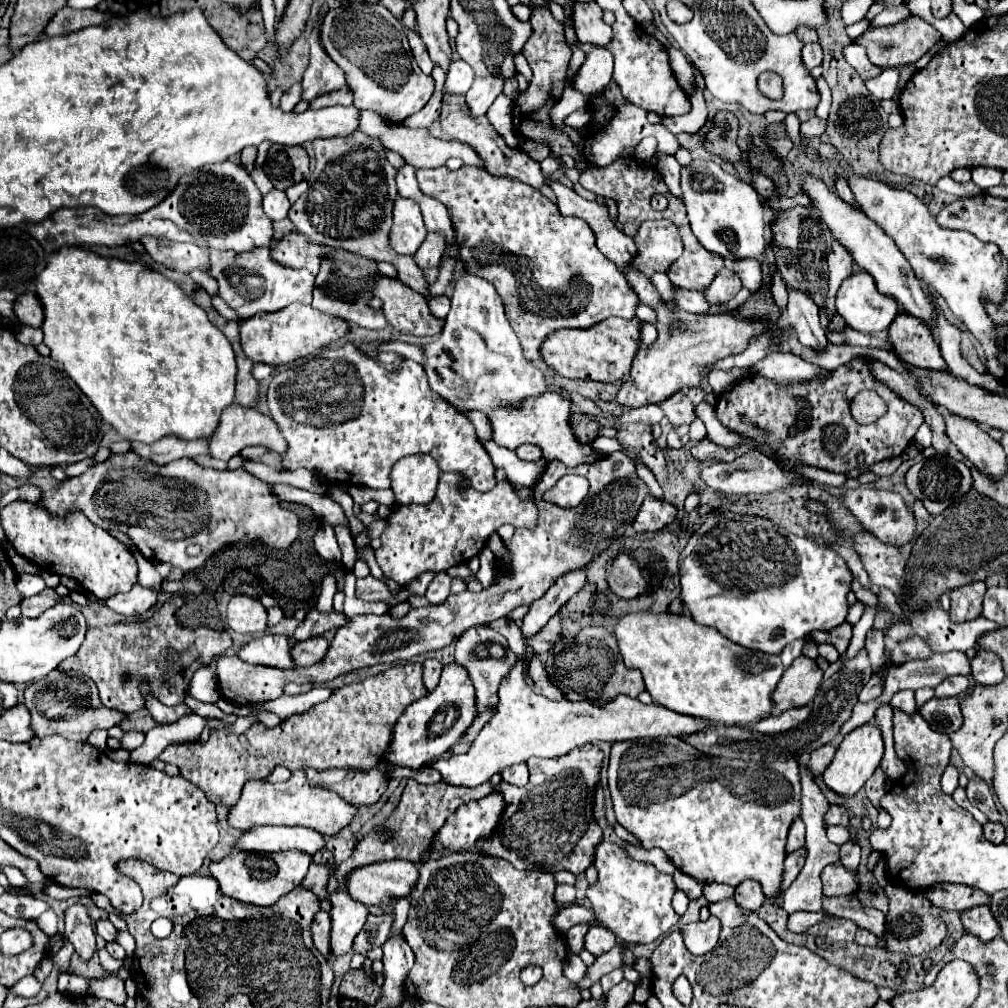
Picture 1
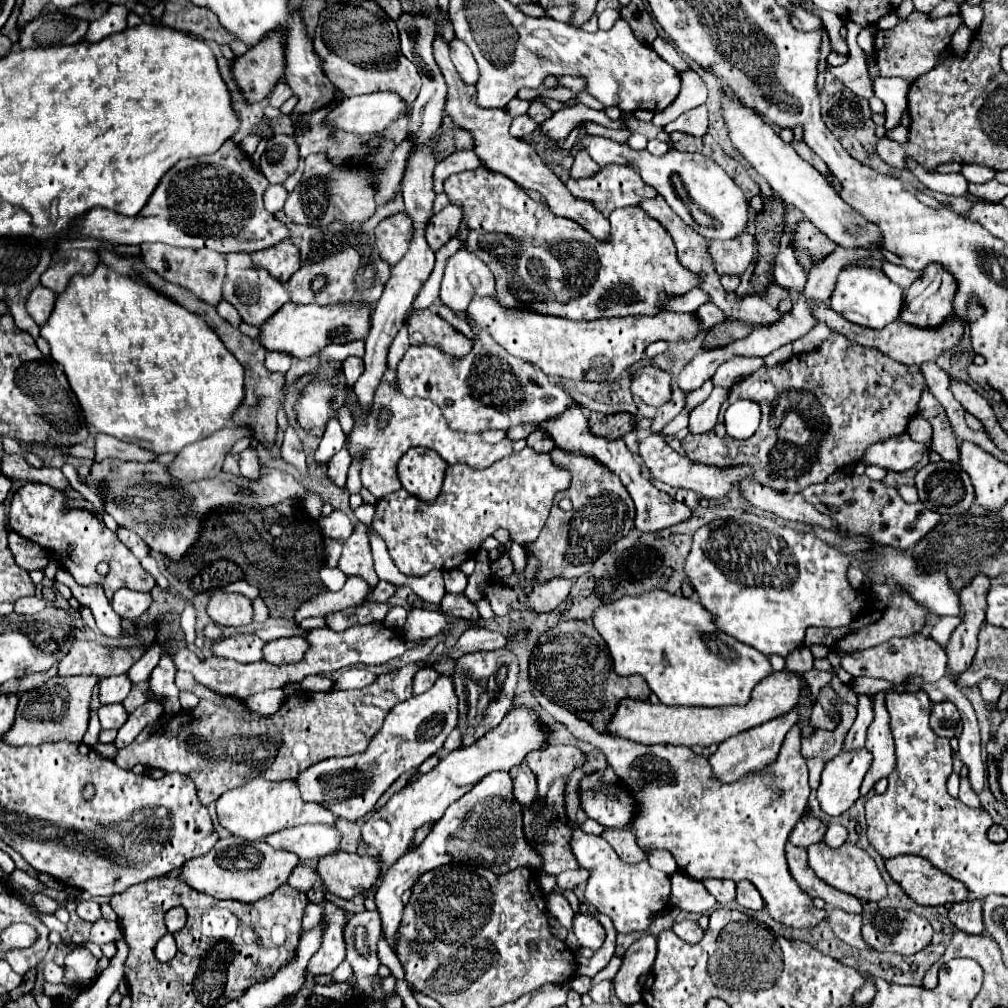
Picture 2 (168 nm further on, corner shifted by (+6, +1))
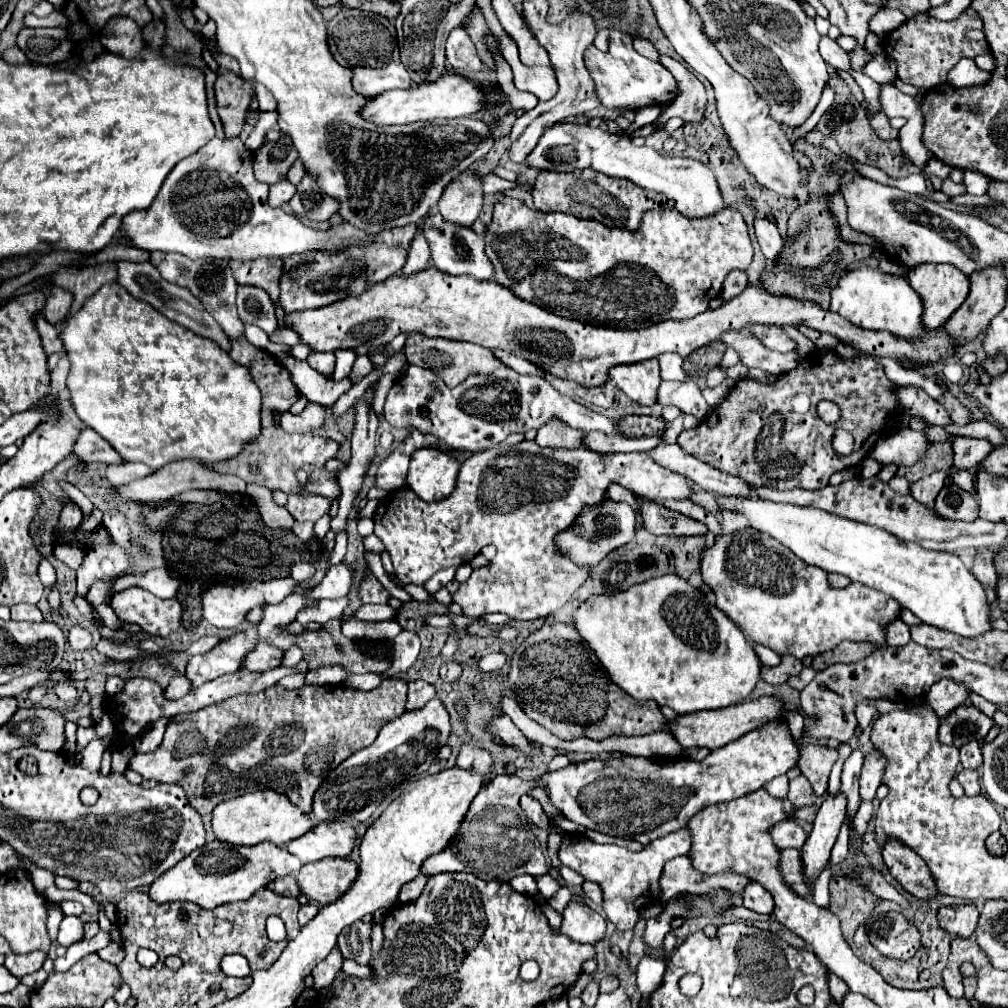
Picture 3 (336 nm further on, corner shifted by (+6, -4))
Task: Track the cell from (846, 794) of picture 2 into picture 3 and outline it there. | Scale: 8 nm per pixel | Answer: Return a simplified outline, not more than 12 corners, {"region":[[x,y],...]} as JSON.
{"region":[[843,794],[827,796],[801,848],[813,886],[845,820]]}

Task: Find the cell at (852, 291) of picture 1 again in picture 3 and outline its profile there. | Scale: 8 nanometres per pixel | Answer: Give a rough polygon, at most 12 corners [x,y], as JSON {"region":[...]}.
{"region":[[857,268],[831,312],[867,330],[921,338],[921,298],[905,276]]}

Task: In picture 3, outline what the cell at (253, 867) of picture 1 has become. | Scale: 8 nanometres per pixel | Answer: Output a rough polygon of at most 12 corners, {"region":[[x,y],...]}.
{"region":[[271,842],[193,850],[149,888],[157,904],[247,900],[303,864]]}

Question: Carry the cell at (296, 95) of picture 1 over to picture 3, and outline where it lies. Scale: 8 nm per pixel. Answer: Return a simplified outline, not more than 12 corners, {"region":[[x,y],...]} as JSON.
{"region":[[253,84],[259,110],[275,110],[277,102],[263,84]]}

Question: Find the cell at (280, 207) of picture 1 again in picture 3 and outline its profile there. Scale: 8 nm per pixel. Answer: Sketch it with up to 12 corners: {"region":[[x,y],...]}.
{"region":[[289,180],[271,186],[269,204],[273,208],[287,204],[297,188]]}

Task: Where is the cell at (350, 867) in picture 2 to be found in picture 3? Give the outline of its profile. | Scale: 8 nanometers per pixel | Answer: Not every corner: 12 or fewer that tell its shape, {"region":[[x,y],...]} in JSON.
{"region":[[349,858],[305,864],[301,892],[325,906],[357,878]]}

